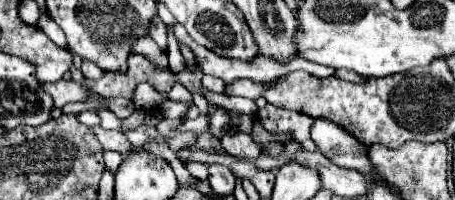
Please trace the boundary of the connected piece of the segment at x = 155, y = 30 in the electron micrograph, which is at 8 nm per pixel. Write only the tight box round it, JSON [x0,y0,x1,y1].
[150,18,168,50]

